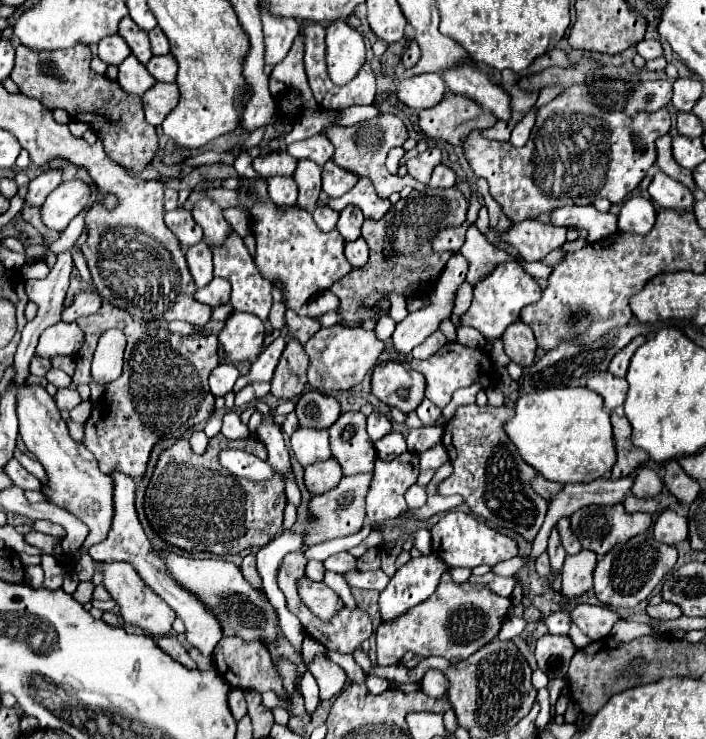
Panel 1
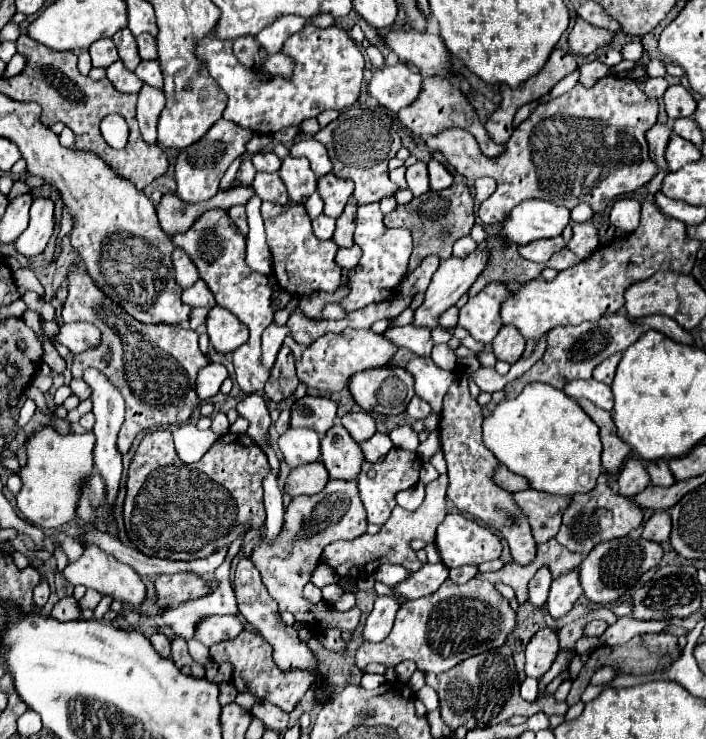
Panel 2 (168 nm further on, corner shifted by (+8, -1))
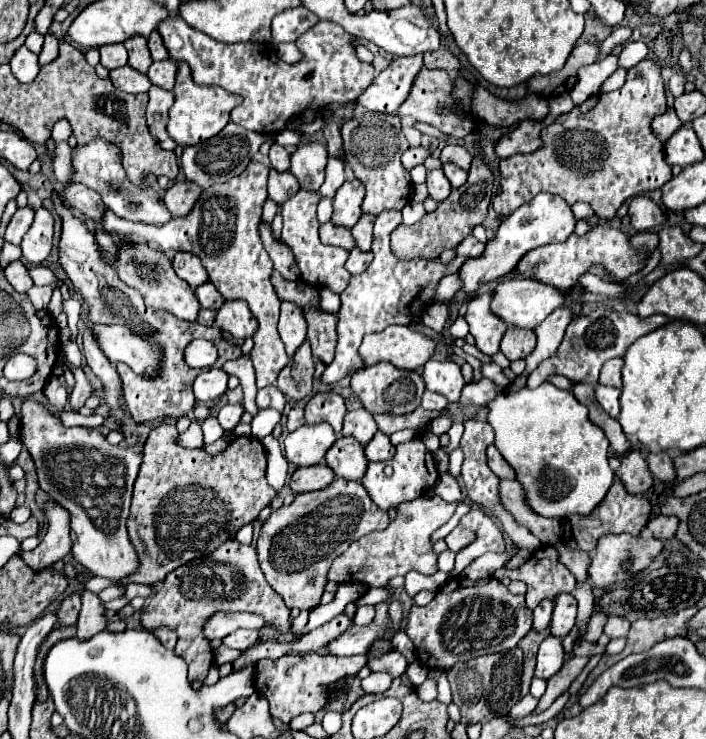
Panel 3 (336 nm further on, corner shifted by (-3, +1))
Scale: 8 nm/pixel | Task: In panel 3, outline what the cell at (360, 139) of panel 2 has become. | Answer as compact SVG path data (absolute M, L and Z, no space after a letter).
M364 113L362 117L354 117L344 123L342 139L346 163L366 187L362 211L370 215L380 215L388 209L402 211L412 195L412 179L400 163L402 153L408 149L408 139L400 129L400 117L386 113Z

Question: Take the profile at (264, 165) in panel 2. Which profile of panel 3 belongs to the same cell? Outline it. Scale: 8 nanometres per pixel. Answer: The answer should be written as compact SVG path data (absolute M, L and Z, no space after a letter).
M274 143L270 147L270 163L276 171L286 171L290 167L290 155L286 153L286 149L278 143Z

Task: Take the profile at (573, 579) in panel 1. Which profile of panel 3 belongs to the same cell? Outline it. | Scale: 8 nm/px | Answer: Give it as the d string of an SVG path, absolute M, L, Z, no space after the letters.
M562 593L554 605L554 613L552 613L552 621L550 621L550 633L554 637L562 639L570 633L574 623L576 623L576 599L574 599L574 595Z

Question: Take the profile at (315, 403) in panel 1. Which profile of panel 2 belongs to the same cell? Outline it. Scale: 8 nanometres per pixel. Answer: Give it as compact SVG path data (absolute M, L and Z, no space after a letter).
M305 395L291 407L291 427L315 429L321 437L335 425L337 403L327 397Z

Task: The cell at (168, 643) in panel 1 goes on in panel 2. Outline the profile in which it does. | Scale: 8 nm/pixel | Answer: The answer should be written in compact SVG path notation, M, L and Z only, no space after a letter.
M155 633L149 639L151 639L151 645L155 647L155 651L159 655L163 655L165 659L171 659L171 641L163 633Z

